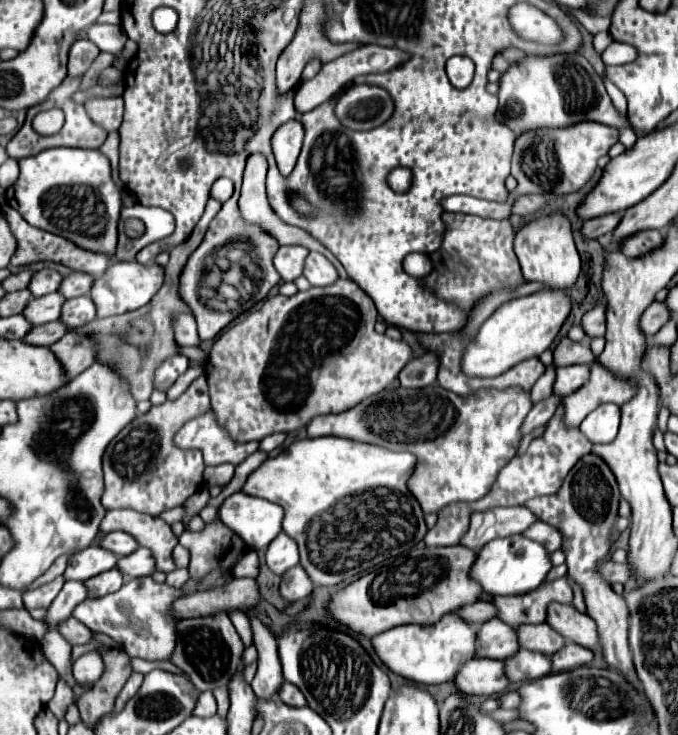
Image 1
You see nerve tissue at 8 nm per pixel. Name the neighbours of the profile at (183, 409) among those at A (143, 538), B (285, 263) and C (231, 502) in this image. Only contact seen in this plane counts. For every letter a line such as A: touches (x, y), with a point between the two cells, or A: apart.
A: touches (134, 510)
B: apart
C: apart

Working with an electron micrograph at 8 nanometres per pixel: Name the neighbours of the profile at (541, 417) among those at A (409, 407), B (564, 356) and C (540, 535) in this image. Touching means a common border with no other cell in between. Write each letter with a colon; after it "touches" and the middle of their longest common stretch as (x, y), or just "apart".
A: touches (523, 420)
B: apart
C: apart

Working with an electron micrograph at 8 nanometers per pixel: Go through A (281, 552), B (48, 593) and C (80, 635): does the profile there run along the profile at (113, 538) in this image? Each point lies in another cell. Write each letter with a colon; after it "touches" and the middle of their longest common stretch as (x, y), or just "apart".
A: apart
B: apart
C: apart

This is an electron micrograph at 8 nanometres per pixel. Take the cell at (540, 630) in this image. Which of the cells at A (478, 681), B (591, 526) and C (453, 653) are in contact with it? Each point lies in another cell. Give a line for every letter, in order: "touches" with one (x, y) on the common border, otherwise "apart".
A: apart
B: apart
C: apart

